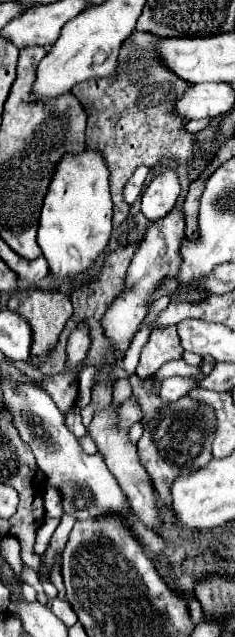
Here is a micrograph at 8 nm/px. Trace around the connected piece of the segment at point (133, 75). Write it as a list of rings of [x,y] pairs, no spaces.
[[[133,32],[121,46],[119,70],[115,76],[101,78],[101,80],[87,80],[87,82],[77,84],[71,90],[79,98],[79,102],[83,104],[83,108],[89,116],[89,120],[87,120],[87,146],[99,150],[107,162],[107,168],[111,170],[109,184],[111,184],[111,196],[113,196],[113,226],[115,228],[119,228],[129,216],[129,204],[123,200],[123,186],[127,184],[127,180],[131,178],[135,168],[137,166],[153,168],[157,164],[167,162],[169,158],[175,158],[177,162],[185,164],[191,158],[191,150],[193,150],[193,136],[183,128],[187,120],[173,114],[173,106],[175,106],[177,98],[187,90],[189,84],[183,82],[181,78],[177,78],[175,74],[171,74],[159,62],[159,58],[153,54],[151,48],[155,46],[157,40],[159,40],[159,36],[145,34],[145,32]]]

